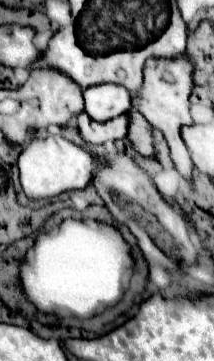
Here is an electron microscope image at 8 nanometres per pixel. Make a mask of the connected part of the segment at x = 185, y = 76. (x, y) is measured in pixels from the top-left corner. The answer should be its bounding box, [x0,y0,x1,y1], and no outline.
[133,56,193,178]

